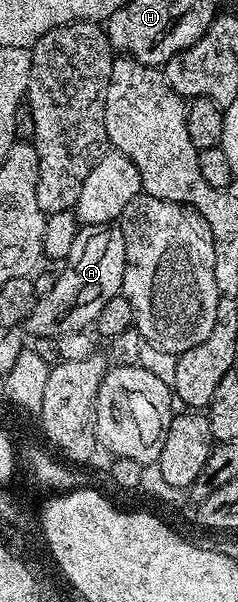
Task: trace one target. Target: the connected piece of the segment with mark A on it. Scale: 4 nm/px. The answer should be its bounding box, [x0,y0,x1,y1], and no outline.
[22,223,126,339]

